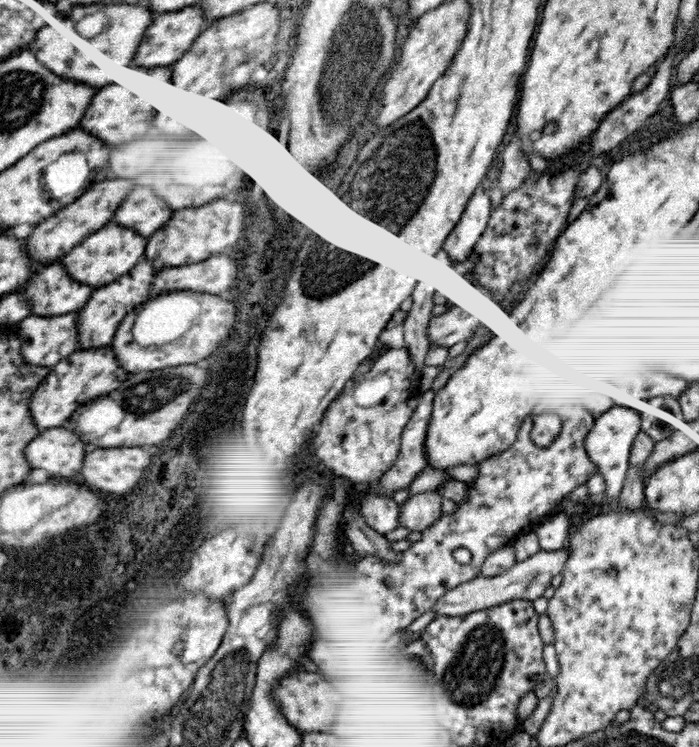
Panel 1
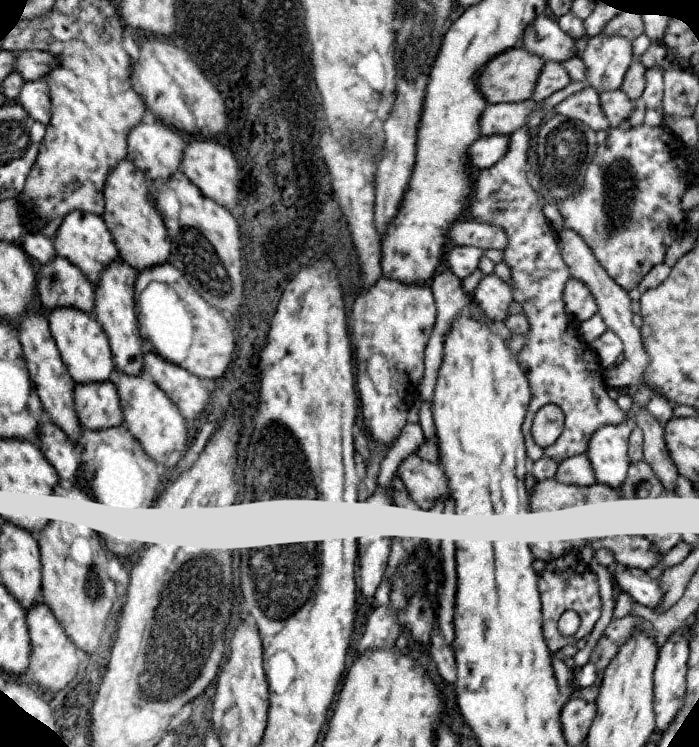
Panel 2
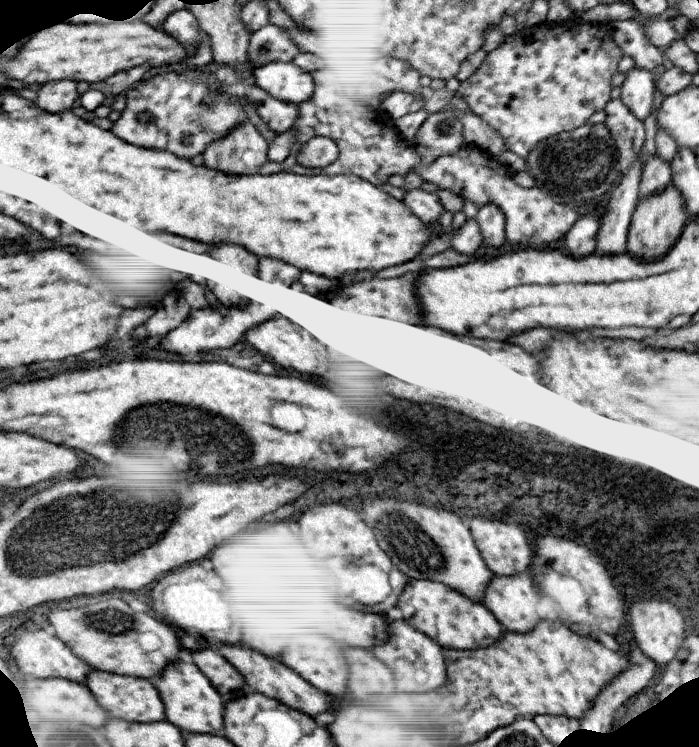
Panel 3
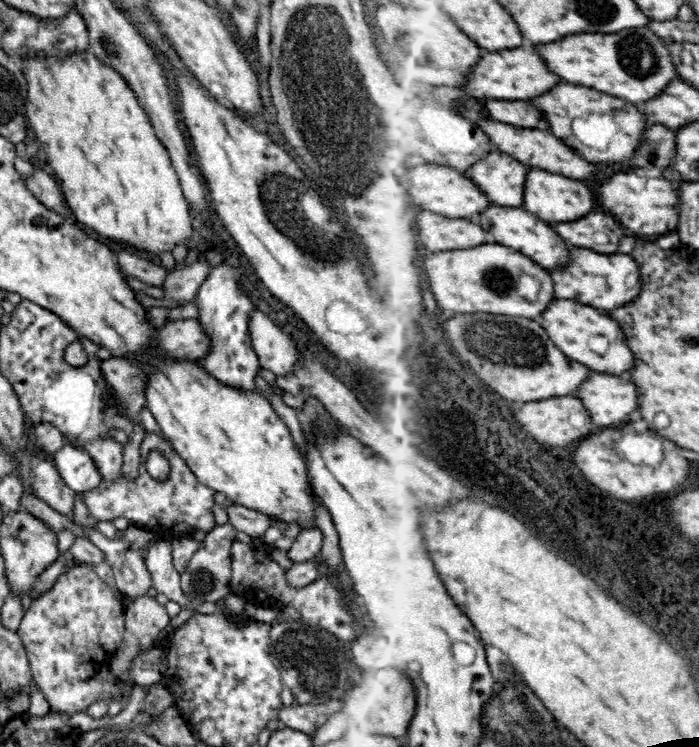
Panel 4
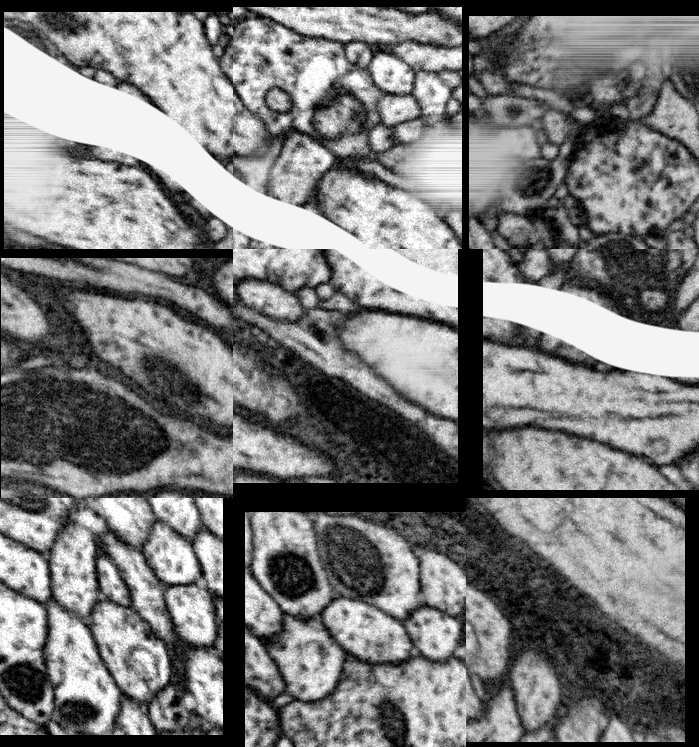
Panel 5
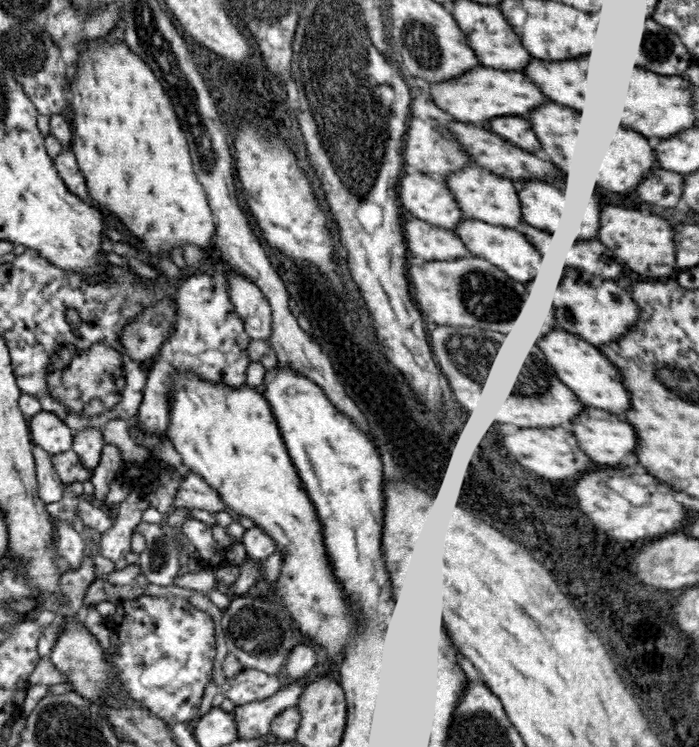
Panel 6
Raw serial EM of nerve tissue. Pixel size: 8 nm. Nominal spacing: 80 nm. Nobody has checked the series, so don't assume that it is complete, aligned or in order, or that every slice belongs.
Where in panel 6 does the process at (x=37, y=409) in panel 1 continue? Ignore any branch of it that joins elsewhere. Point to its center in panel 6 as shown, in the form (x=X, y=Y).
(x=579, y=365)

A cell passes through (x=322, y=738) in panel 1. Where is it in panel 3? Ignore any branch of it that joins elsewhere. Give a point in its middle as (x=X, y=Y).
(x=694, y=191)

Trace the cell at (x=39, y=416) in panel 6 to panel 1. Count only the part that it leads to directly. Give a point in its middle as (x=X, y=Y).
(x=609, y=444)

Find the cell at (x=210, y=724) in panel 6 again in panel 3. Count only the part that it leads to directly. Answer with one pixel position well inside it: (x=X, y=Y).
(x=637, y=90)

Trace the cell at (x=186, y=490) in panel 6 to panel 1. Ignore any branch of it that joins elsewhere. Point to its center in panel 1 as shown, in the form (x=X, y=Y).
(x=422, y=511)

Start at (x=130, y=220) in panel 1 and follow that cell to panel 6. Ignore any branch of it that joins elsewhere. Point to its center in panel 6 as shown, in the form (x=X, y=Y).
(x=483, y=195)

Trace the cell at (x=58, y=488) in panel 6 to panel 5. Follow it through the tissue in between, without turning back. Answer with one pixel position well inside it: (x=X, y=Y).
(x=437, y=59)

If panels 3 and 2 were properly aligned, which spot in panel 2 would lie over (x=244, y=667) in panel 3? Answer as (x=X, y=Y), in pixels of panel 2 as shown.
(x=67, y=428)

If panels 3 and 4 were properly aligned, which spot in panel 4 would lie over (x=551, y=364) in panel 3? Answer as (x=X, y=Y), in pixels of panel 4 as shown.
(x=460, y=529)

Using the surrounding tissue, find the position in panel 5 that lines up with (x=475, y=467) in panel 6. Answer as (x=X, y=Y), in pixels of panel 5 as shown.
(x=450, y=519)

